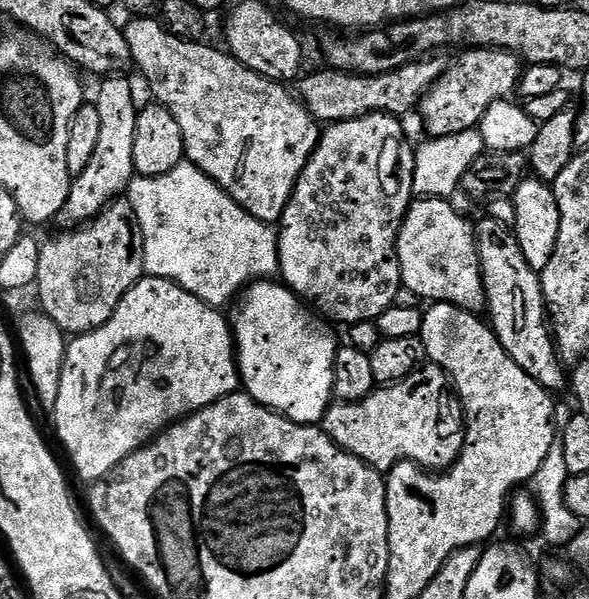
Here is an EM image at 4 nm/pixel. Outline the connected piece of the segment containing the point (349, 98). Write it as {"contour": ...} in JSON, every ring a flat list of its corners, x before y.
{"contour":[[440,58,415,60,398,70,373,76,359,76,324,66,321,67,321,72,312,72,299,81,301,84,298,99,308,109,308,113,324,126,365,116,371,112,385,112,397,118,404,118,411,108,413,111,419,105,420,99,431,90,434,82,438,82,438,78,443,74,445,61,436,59]]}

